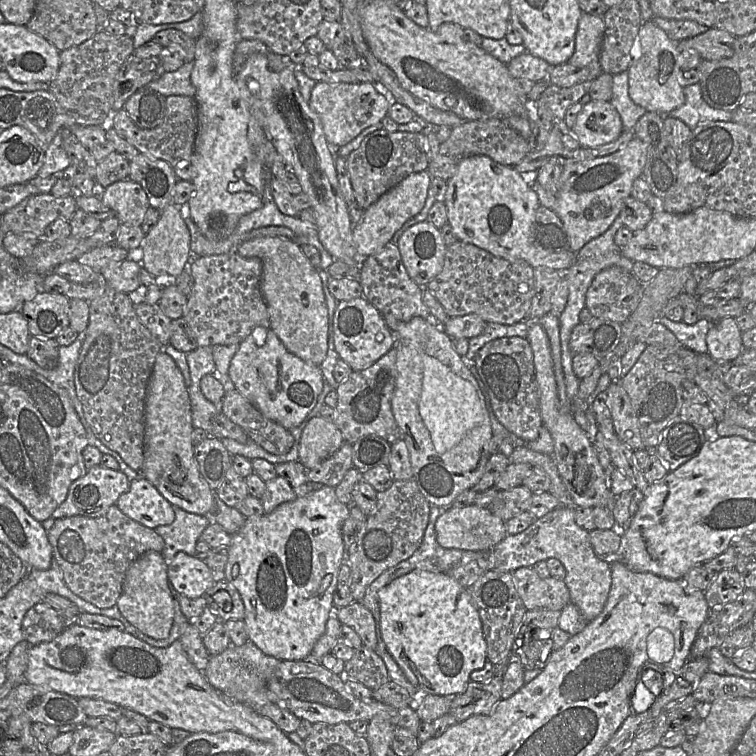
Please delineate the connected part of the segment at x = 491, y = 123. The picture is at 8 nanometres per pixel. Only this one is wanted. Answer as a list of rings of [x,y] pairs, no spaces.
[[[502,119],[464,120],[462,124],[451,128],[449,138],[440,144],[438,155],[429,163],[428,172],[432,178],[441,178],[447,182],[454,175],[459,163],[467,157],[484,155],[495,162],[514,167],[529,152],[528,141],[506,125]]]

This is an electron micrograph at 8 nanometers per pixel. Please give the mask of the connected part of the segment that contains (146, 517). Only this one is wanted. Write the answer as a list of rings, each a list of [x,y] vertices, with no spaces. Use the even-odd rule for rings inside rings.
[[[143,476],[130,482],[128,491],[119,496],[115,505],[129,518],[152,529],[169,525],[175,519],[173,505]]]

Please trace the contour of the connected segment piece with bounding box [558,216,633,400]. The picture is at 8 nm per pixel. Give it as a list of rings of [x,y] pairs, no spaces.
[[[618,216],[612,225],[599,237],[586,243],[574,256],[574,263],[565,274],[560,273],[560,278],[565,279],[568,287],[568,299],[566,306],[561,313],[559,319],[560,339],[561,339],[561,362],[564,373],[564,383],[567,396],[573,400],[577,395],[580,379],[577,378],[573,371],[572,360],[574,353],[570,349],[570,337],[573,328],[580,323],[579,314],[586,306],[586,293],[590,287],[594,277],[602,270],[618,266],[626,271],[633,271],[633,261],[624,257],[621,248],[614,242],[616,232],[620,227],[624,226],[622,219]]]

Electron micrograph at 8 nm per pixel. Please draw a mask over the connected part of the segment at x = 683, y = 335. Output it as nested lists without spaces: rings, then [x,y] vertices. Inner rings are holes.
[[[664,315],[659,318],[659,321],[663,326],[669,329],[685,347],[699,354],[708,353],[706,335],[712,326],[712,321],[699,318],[695,324],[689,325],[683,321],[671,321]]]

